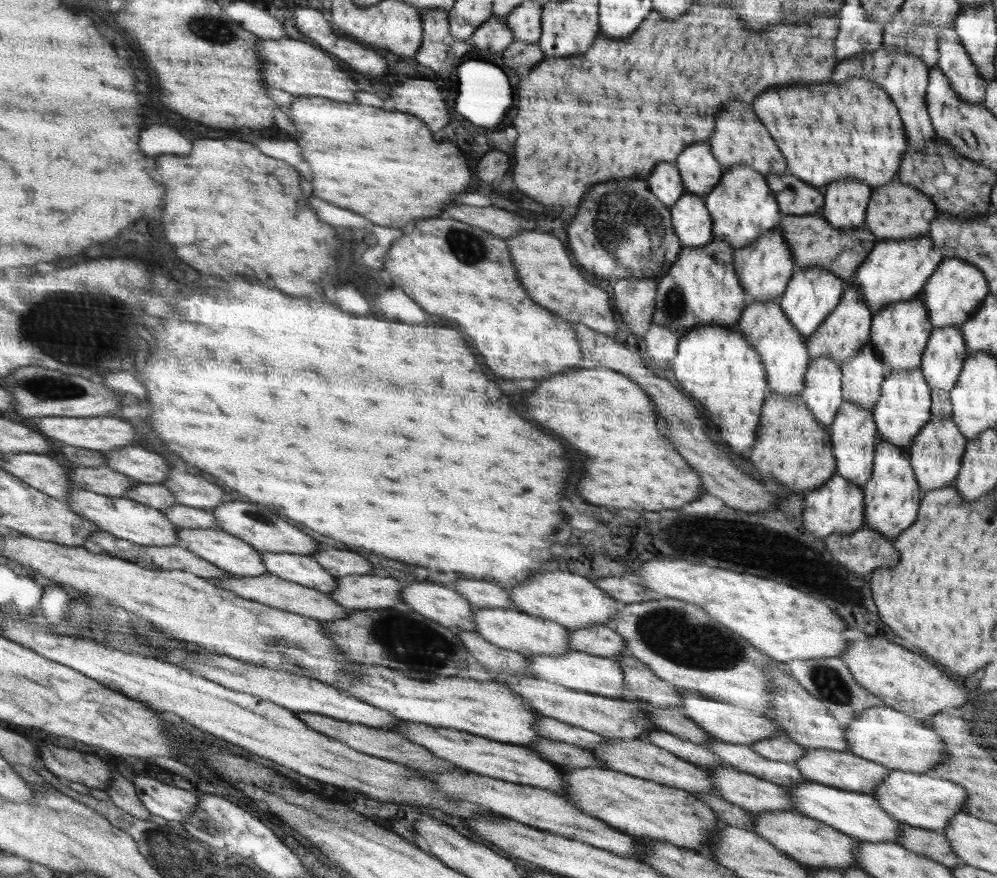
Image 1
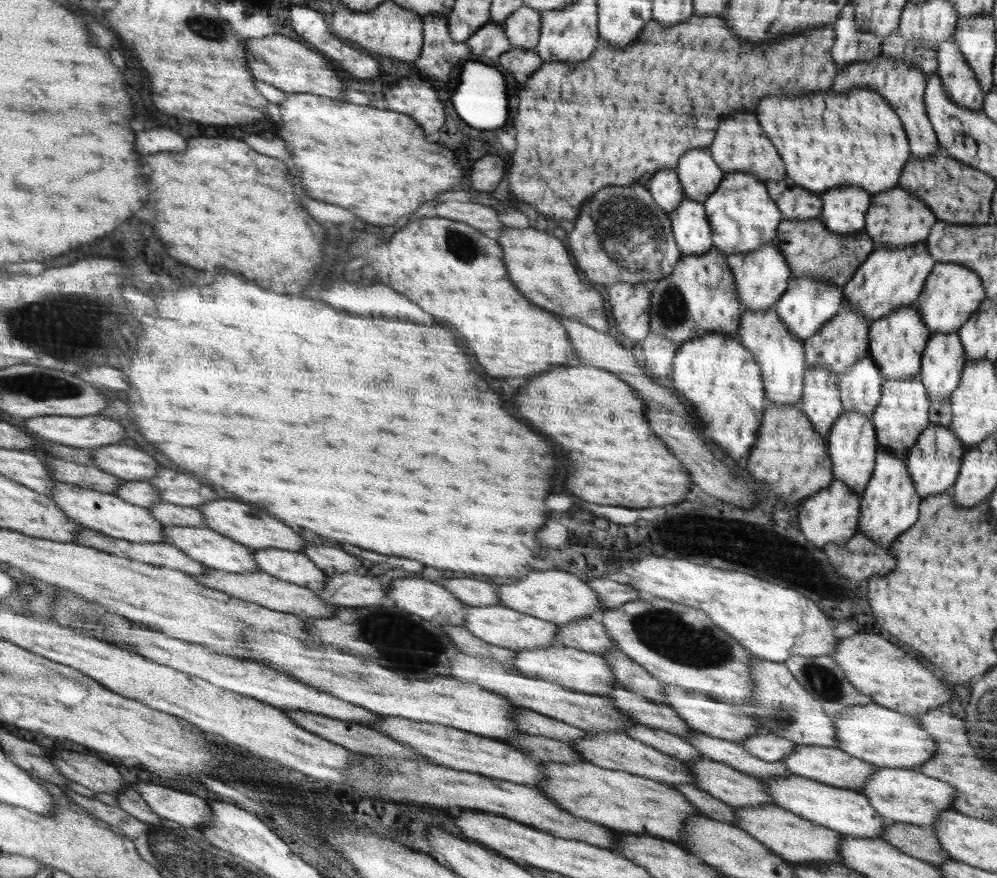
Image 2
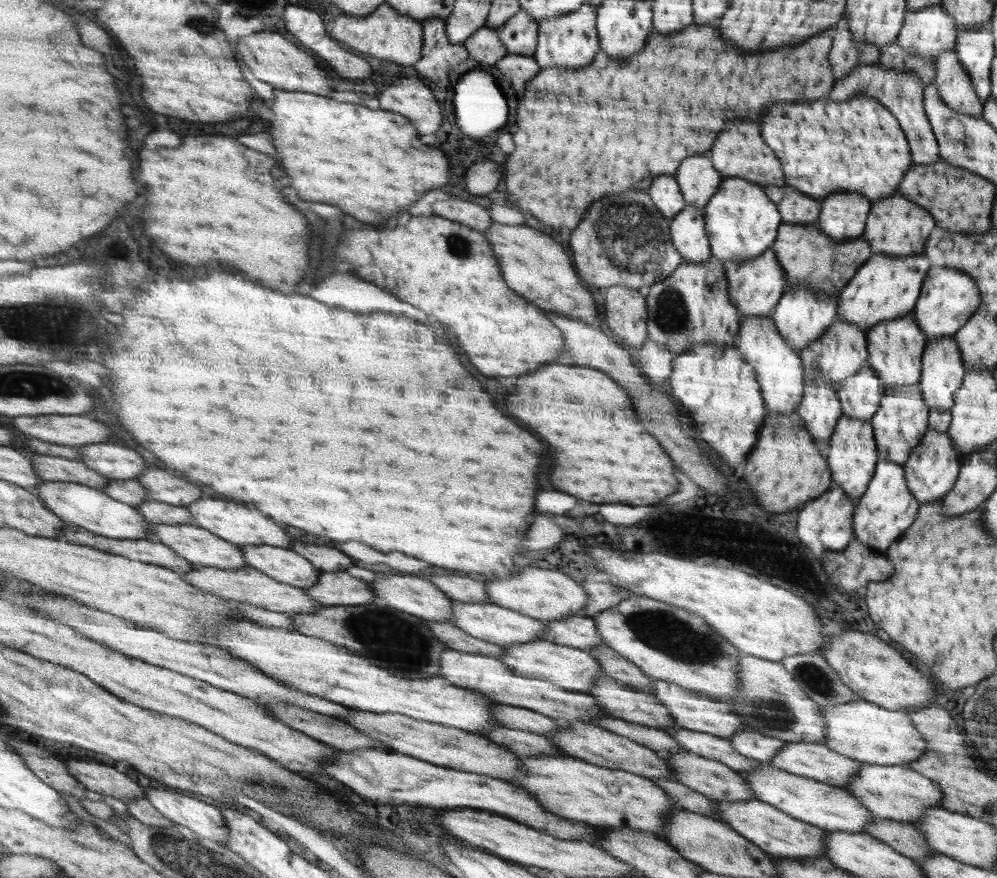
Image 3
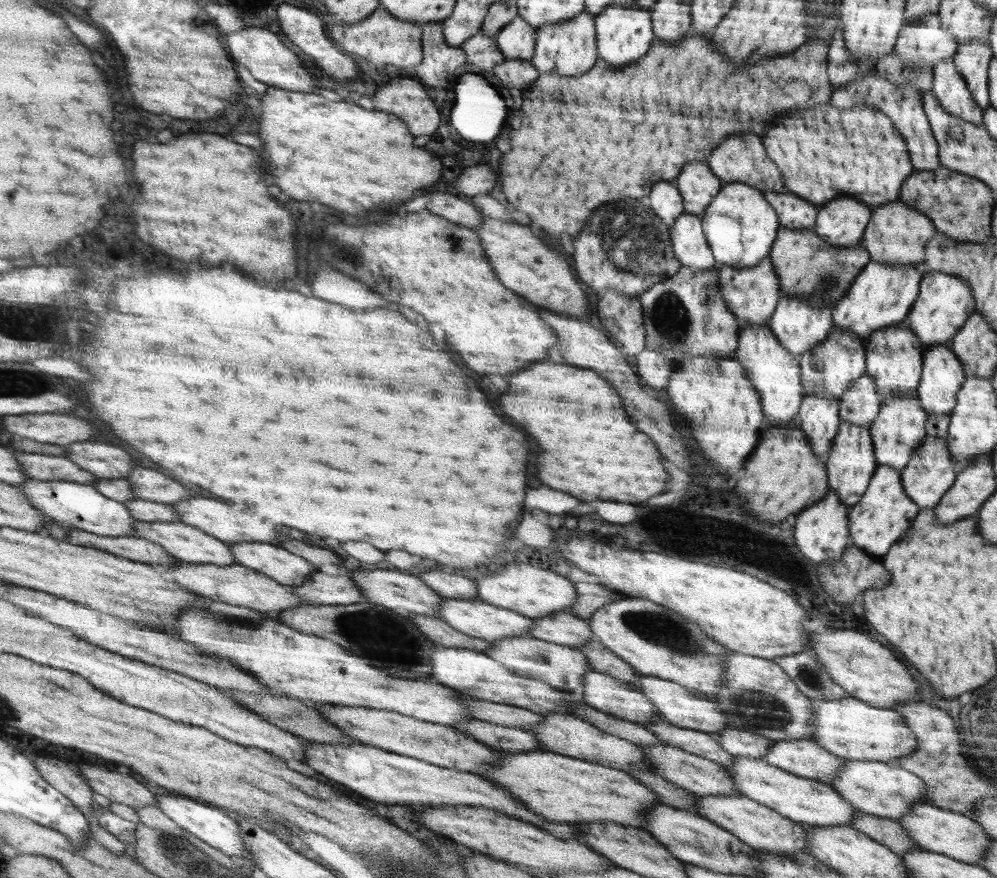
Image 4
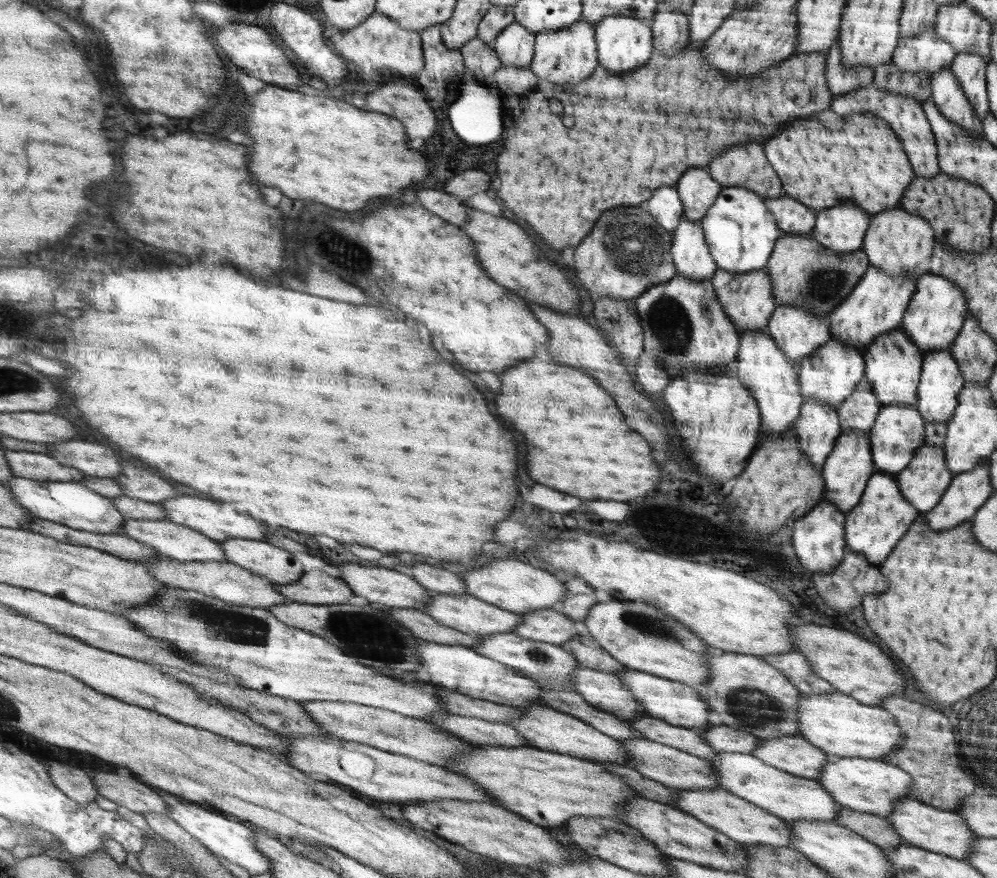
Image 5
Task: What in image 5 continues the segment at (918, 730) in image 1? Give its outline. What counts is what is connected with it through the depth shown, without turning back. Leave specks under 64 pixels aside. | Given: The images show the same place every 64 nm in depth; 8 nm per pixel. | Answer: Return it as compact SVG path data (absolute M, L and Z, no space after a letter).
M827 692L826 694L801 694L797 702L797 721L799 734L812 746L816 746L830 757L857 757L866 759L882 759L890 753L900 749L905 742L903 730L892 714L882 710L880 706L870 706L858 702L858 699L840 692Z

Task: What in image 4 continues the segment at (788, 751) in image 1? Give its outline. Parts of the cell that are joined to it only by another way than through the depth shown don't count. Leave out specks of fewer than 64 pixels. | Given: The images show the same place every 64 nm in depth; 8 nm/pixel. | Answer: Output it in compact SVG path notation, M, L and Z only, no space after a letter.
M733 726L714 733L718 737L720 746L734 756L746 756L754 759L762 759L768 749L772 749L775 740L754 734L747 730L736 729Z

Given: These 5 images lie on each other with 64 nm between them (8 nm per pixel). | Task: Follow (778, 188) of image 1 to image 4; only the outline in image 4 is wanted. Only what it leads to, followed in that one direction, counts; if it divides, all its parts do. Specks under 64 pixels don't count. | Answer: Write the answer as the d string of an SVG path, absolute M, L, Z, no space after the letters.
M766 191L766 198L778 206L778 214L782 214L782 227L794 230L810 228L816 222L816 206L802 200L794 194L786 194L786 191L776 194L776 191Z

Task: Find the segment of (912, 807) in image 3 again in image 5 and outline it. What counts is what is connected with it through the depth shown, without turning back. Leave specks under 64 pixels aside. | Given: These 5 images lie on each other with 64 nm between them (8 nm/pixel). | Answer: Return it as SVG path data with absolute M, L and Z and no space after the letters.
M831 757L823 764L821 776L816 780L837 800L842 807L858 812L887 818L893 813L899 798L909 796L913 778L908 771L881 759L857 757Z

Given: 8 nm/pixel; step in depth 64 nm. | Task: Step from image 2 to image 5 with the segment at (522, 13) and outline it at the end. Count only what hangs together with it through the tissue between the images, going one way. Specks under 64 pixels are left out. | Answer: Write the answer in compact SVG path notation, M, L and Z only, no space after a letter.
M514 21L493 40L492 47L504 66L529 68L535 53L535 36Z

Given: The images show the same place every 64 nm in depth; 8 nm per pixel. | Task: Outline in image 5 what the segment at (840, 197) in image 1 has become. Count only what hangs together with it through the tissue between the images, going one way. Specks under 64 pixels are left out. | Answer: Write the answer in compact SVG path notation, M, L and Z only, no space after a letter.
M842 204L818 211L817 226L811 234L837 253L853 253L864 244L872 216L854 204Z

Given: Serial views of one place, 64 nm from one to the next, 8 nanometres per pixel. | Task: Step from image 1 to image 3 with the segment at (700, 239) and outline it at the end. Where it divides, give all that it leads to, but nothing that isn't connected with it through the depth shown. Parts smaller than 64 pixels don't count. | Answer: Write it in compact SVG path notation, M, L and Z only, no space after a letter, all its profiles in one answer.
M685 206L671 220L674 246L684 260L705 263L712 257L712 243L706 230L704 210Z

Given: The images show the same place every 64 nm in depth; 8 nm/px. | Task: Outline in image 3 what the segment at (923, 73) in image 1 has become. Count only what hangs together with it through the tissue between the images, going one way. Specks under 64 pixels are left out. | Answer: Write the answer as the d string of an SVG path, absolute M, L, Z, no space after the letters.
M879 63L874 65L860 65L845 76L836 80L830 98L834 102L850 101L852 96L866 95L883 104L895 117L909 142L912 151L913 164L916 166L930 166L939 161L939 146L933 134L932 124L925 113L924 86L921 80L910 71L897 73L892 69L885 69Z

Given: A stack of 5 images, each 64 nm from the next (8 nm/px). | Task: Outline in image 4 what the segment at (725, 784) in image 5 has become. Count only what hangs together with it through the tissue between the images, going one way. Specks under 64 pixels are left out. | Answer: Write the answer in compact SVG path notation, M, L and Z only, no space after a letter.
M734 756L734 761L724 768L731 774L739 794L769 806L786 818L807 826L850 826L851 820L857 816L857 808L829 783L792 774L762 759Z

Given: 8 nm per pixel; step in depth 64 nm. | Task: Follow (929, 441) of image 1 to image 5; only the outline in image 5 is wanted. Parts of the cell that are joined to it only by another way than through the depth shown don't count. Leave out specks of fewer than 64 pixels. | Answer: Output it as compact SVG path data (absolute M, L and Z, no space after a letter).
M926 444L917 450L908 468L896 474L906 500L923 512L941 502L953 477L944 448Z

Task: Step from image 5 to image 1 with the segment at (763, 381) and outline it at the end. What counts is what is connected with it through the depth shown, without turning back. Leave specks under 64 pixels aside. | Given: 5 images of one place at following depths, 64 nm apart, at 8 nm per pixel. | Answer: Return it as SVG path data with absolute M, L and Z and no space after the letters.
M778 299L758 302L752 301L742 314L740 331L757 350L766 366L766 374L772 393L788 397L798 395L802 390L802 382L805 382L806 366L808 364L808 351L806 348L806 336L790 322L783 311Z

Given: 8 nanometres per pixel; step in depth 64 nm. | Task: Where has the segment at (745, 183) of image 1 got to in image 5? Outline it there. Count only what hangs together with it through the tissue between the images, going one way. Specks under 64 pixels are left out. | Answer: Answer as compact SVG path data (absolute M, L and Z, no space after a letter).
M722 187L716 202L699 222L718 269L734 274L746 274L766 267L778 237L782 235L764 199L746 187Z

